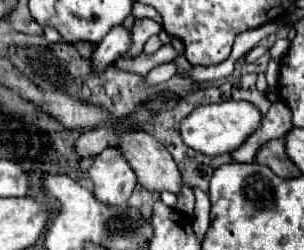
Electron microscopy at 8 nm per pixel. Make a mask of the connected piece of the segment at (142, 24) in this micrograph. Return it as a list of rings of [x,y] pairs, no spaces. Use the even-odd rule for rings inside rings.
[[[139,18],[139,20],[135,20],[131,32],[133,32],[133,44],[131,44],[127,56],[137,56],[139,52],[143,52],[145,42],[153,34],[159,34],[161,32],[161,26],[155,20],[151,20],[151,18]]]

